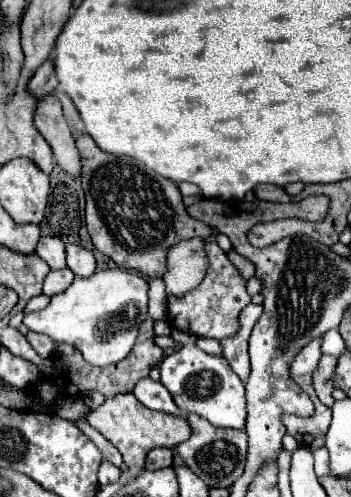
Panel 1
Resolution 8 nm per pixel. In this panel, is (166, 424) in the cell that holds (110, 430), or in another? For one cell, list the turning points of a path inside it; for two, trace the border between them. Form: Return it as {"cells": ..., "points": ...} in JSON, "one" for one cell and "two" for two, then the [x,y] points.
{"cells":"one","points":[[138,427],[152,432]]}

